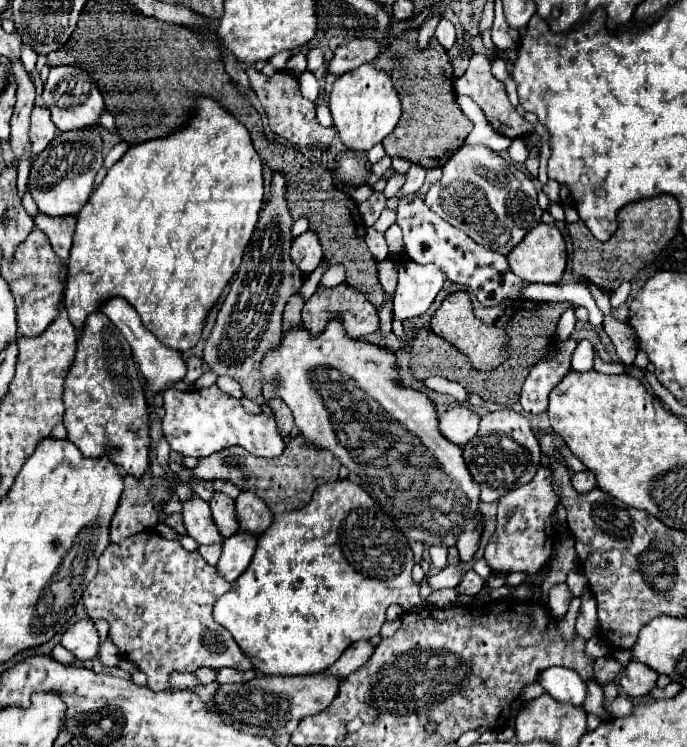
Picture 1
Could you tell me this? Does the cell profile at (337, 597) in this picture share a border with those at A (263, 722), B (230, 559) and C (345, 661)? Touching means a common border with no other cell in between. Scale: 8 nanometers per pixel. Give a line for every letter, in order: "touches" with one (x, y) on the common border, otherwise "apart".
A: touches (293, 675)
B: touches (250, 558)
C: touches (346, 649)

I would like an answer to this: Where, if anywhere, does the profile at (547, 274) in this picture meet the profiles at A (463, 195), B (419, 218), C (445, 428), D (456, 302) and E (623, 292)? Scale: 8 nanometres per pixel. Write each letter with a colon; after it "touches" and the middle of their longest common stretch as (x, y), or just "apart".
A: touches (522, 238)
B: touches (514, 273)
C: apart
D: apart
E: apart

